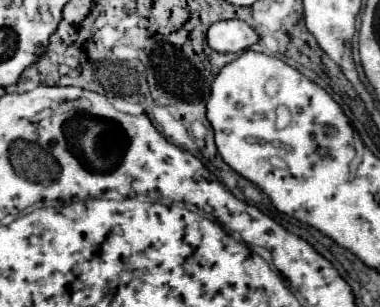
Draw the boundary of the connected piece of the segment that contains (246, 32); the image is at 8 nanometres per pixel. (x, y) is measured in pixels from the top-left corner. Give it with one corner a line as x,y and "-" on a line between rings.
241,19
217,21
207,29
207,43
211,49
215,49
219,53
225,53
225,51
241,53
247,47
251,47
257,39
259,37
257,37
255,29
249,27

